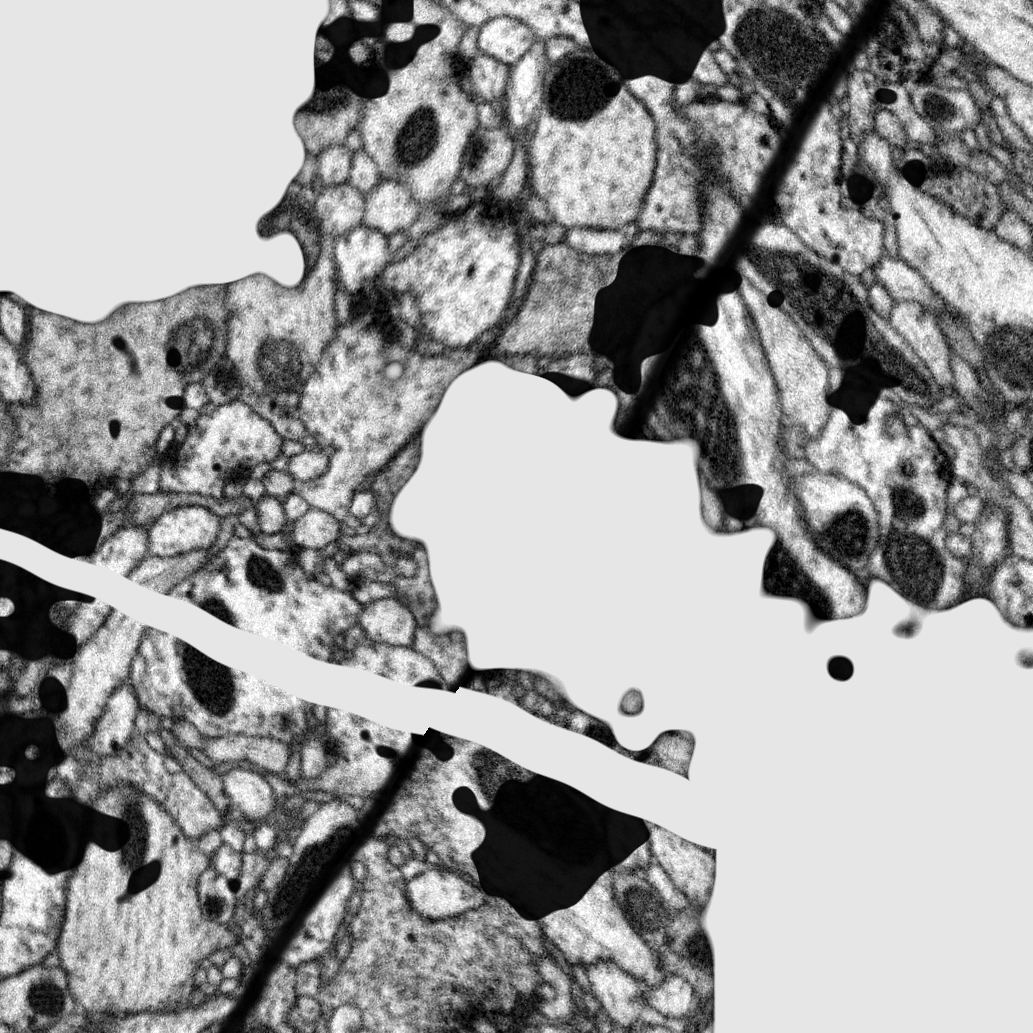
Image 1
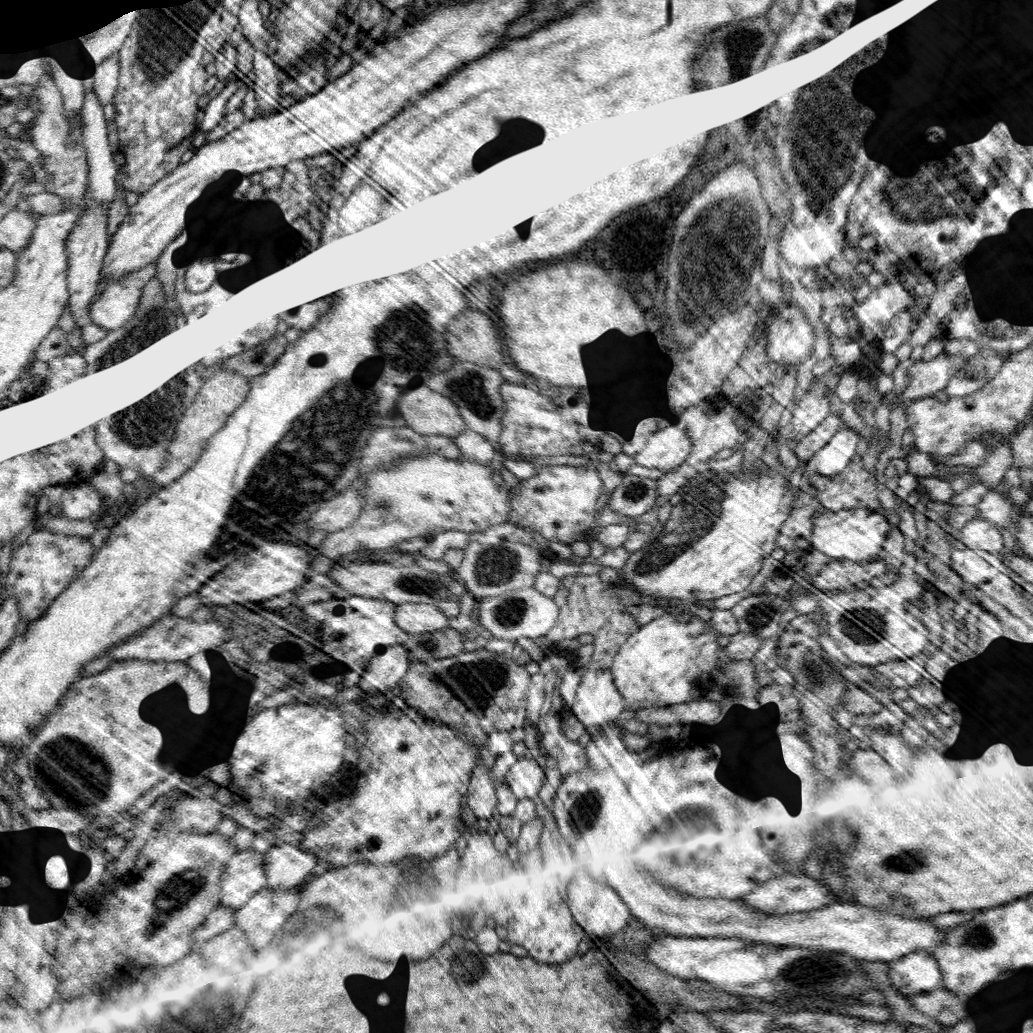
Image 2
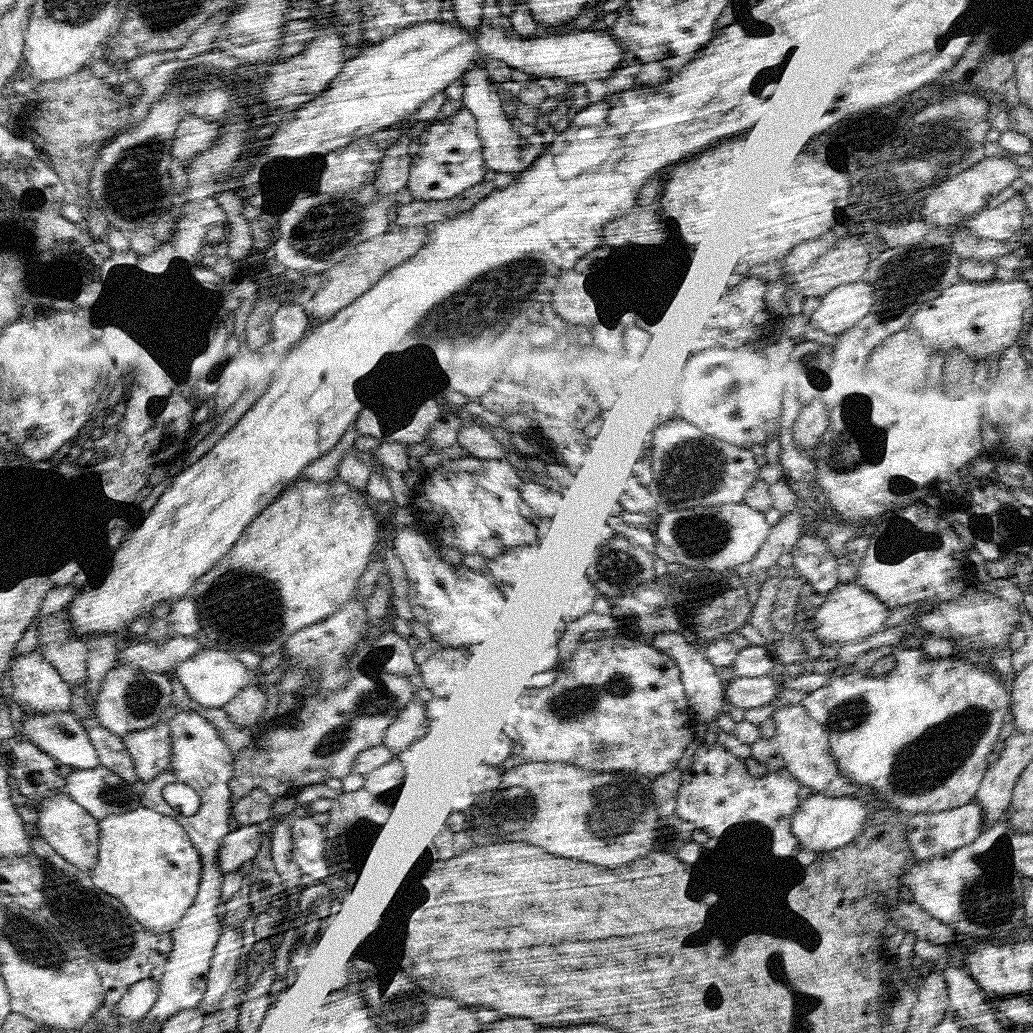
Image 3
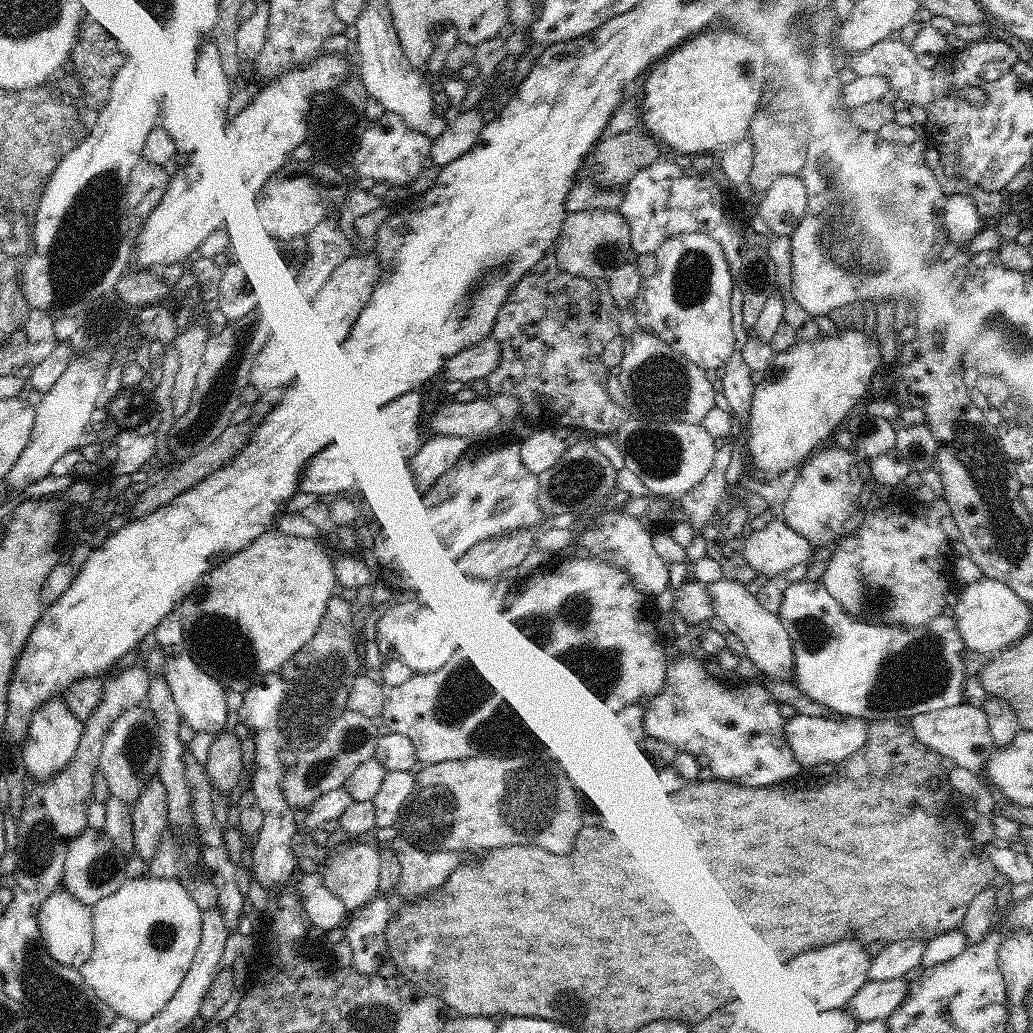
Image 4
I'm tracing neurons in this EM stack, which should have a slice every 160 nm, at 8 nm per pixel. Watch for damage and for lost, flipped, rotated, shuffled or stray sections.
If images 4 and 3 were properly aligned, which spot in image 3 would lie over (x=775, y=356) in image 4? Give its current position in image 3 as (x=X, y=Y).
(x=838, y=444)

